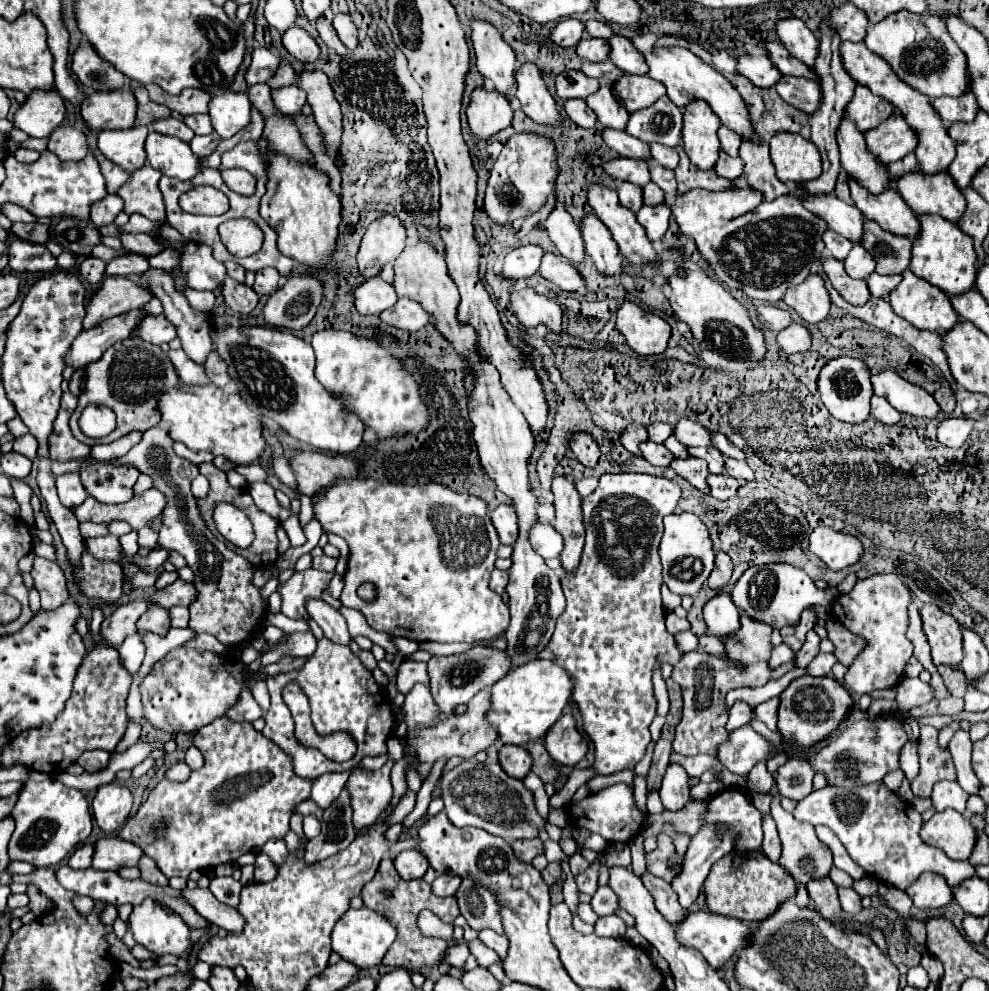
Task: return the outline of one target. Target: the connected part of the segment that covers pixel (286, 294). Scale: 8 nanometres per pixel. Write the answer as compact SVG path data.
M288 277L264 305L266 325L280 331L304 329L322 299L322 281L314 277Z

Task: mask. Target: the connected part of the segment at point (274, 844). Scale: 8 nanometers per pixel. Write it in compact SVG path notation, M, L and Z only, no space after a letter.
M270 839L270 841L262 847L262 851L272 859L272 863L274 863L276 867L280 867L280 865L286 861L286 857L288 857L288 849L286 849L286 843L284 843L282 839Z

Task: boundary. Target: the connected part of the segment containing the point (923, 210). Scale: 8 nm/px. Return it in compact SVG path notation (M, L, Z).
M906 173L898 179L898 193L916 215L940 215L958 223L966 211L966 199L948 173Z

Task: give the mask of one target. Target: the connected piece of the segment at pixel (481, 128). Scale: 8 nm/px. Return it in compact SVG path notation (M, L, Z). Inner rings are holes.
M476 87L466 109L468 125L478 139L488 139L512 121L512 105L508 95Z

